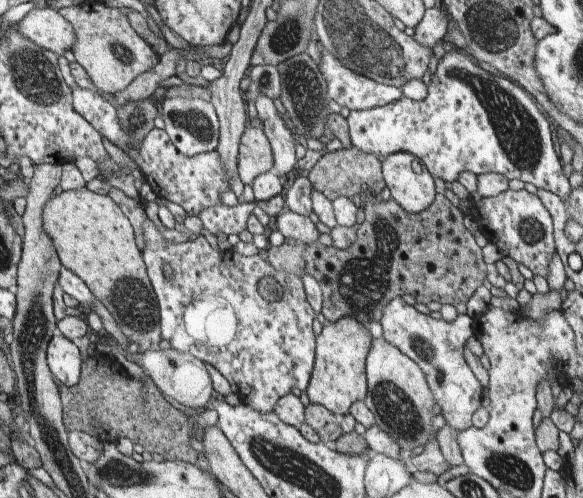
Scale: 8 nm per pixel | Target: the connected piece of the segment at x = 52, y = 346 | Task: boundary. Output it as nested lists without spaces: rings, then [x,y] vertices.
[[[54,333],[47,346],[47,363],[62,387],[71,388],[79,384],[82,362],[80,350],[74,341]]]

